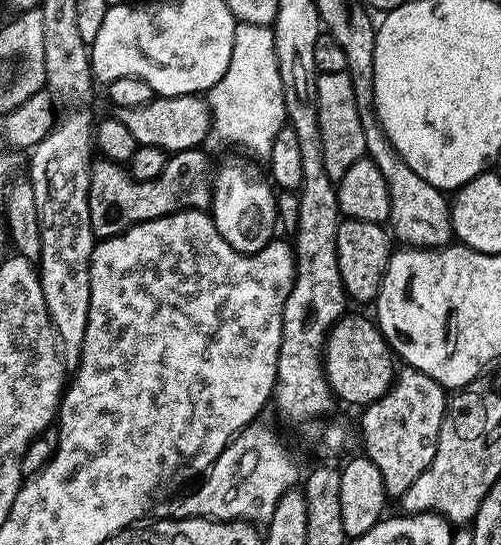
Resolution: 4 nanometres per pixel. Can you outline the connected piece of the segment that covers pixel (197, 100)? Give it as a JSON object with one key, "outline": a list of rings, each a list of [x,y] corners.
{"outline":[[[189,93],[164,97],[156,95],[144,107],[119,109],[116,115],[132,131],[132,139],[138,146],[160,147],[165,153],[179,153],[185,149],[197,149],[205,142],[210,130],[210,103],[205,96]]]}

